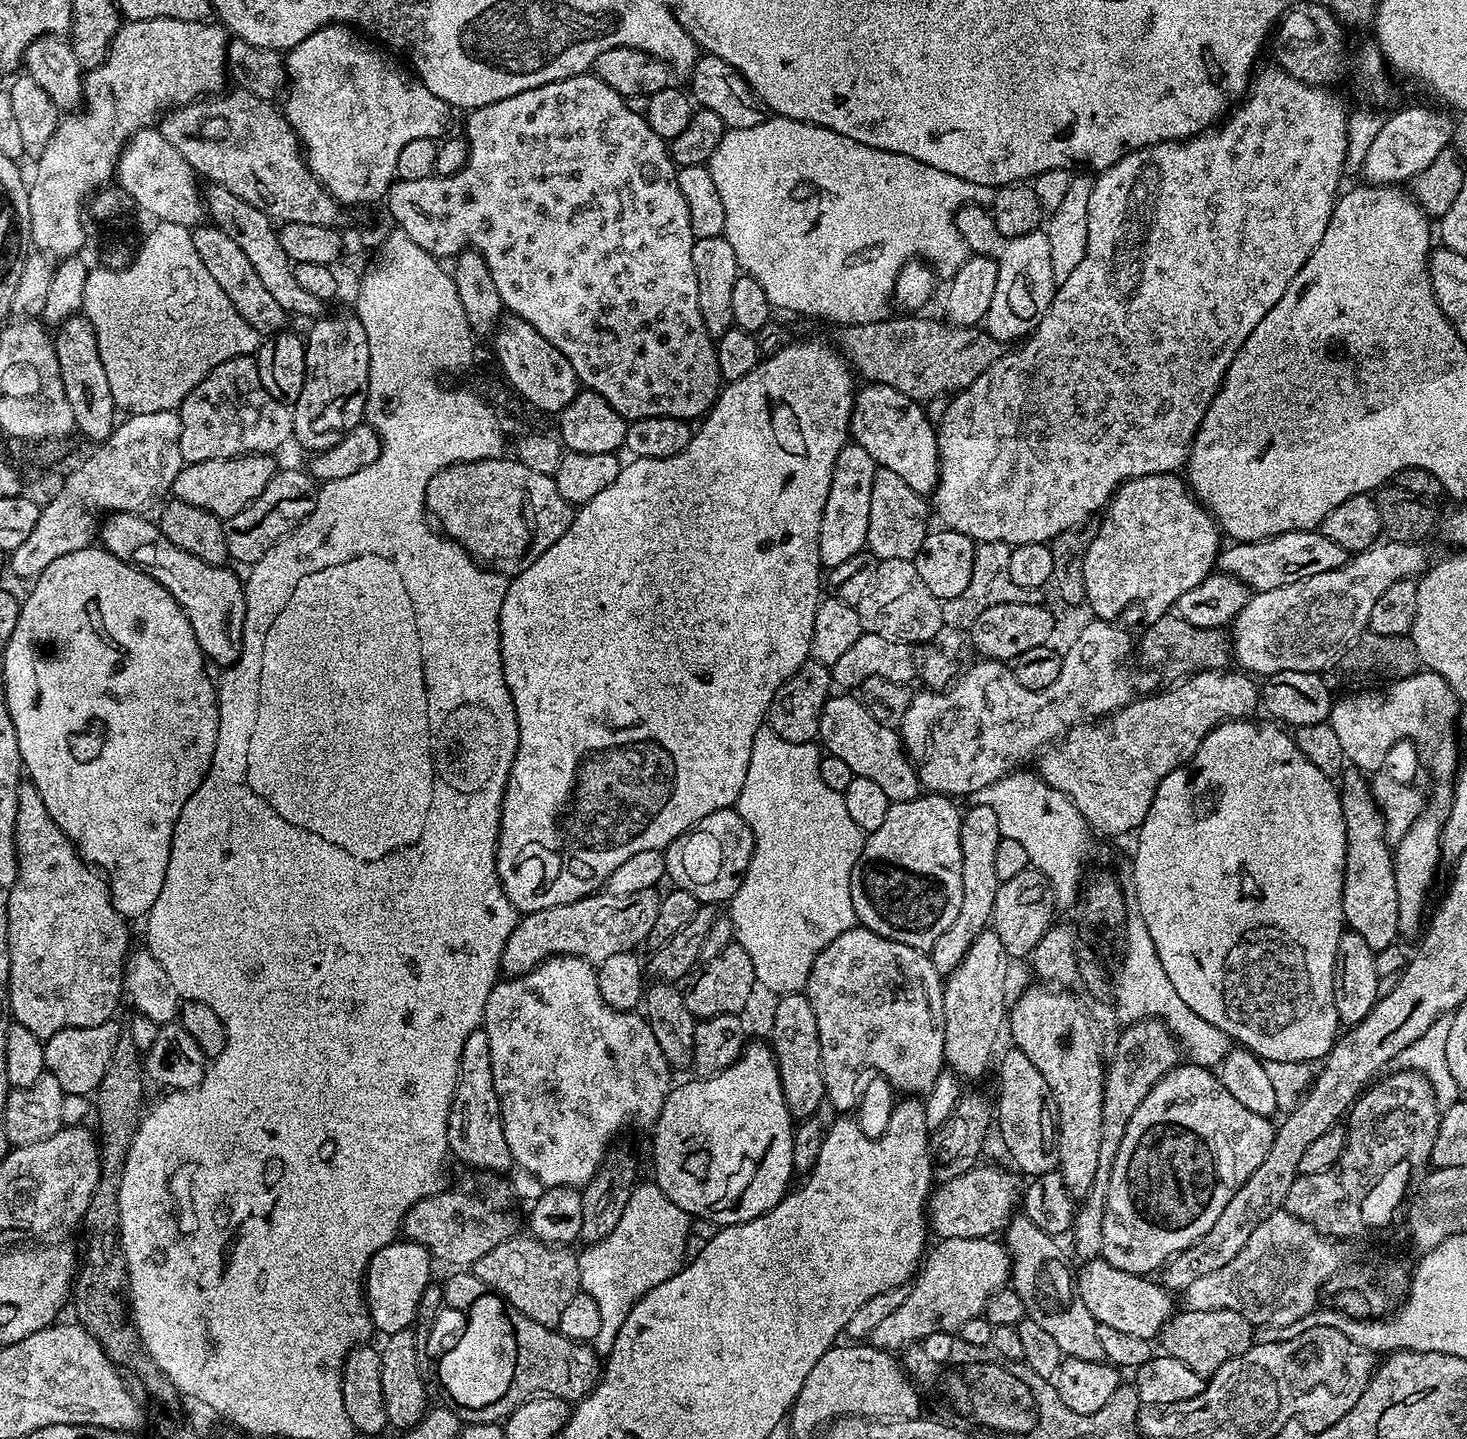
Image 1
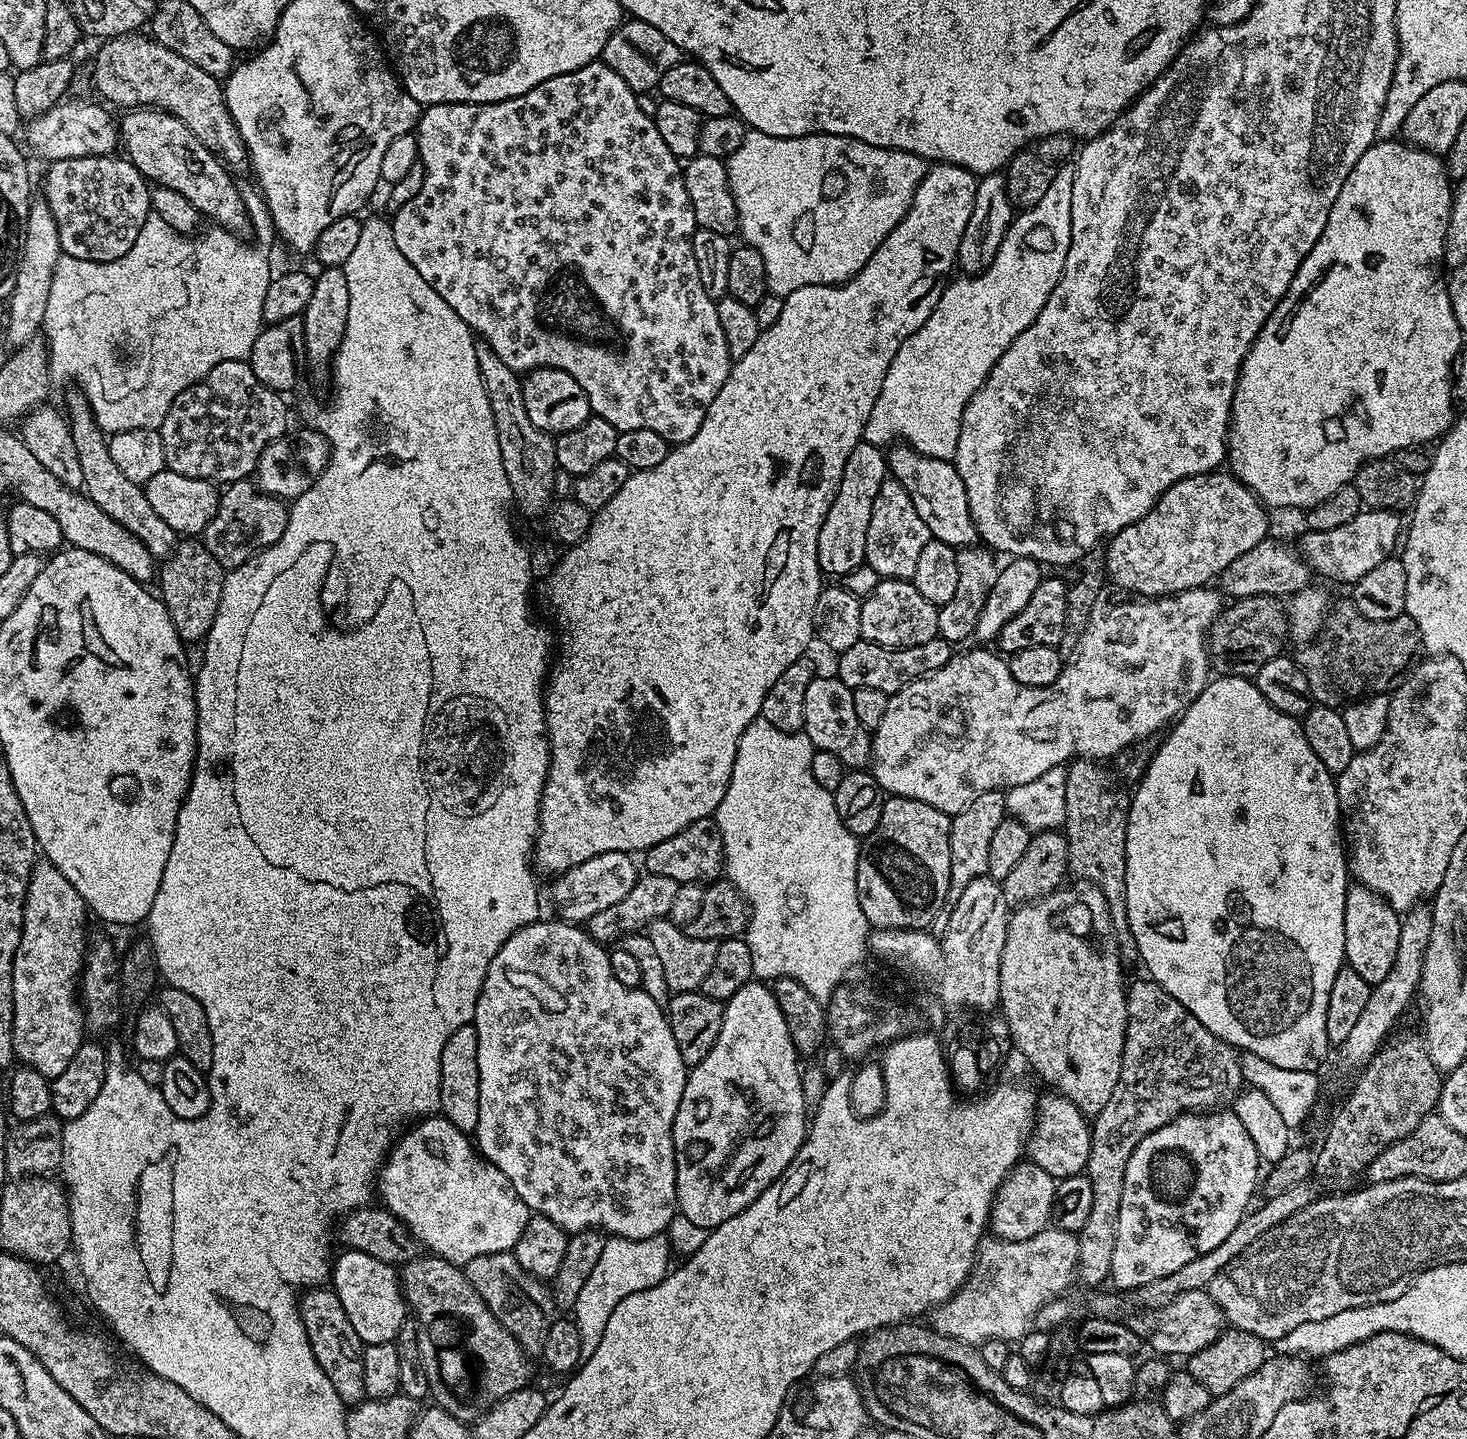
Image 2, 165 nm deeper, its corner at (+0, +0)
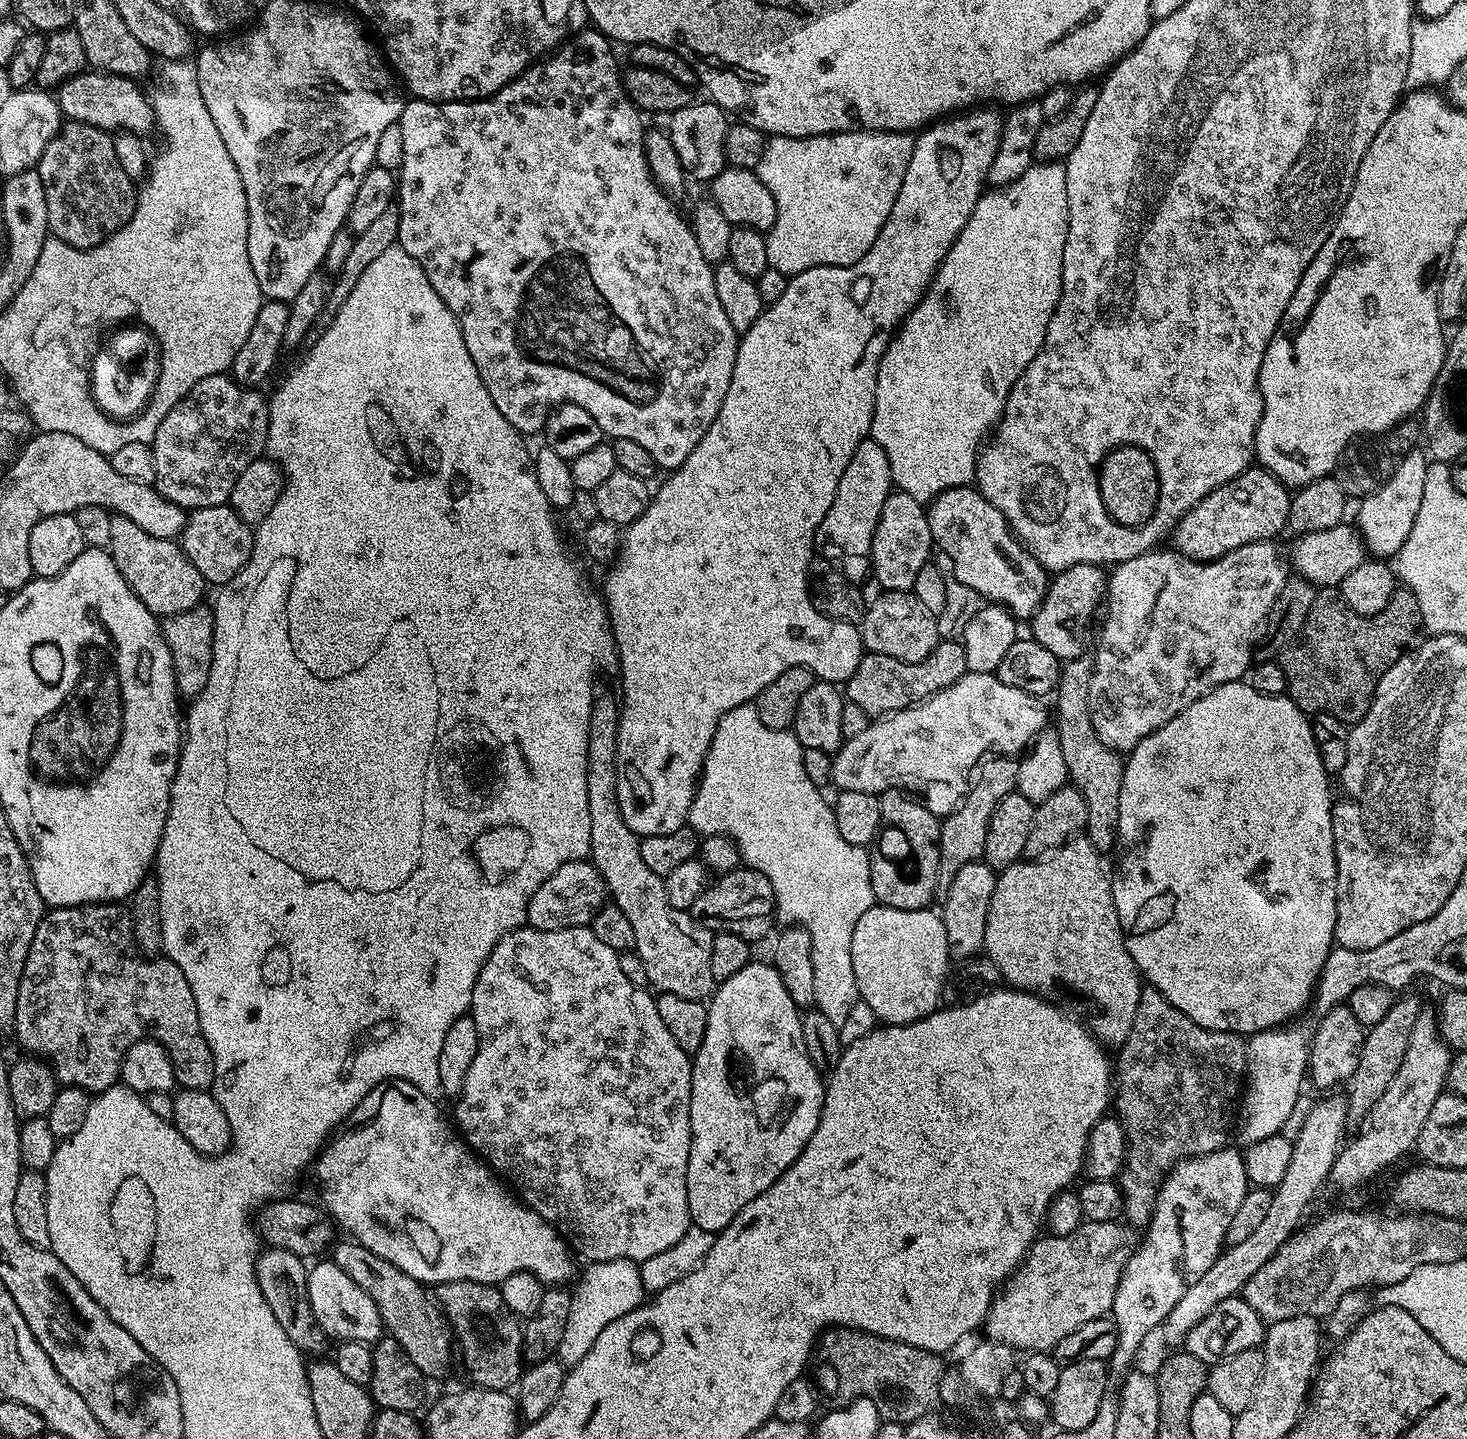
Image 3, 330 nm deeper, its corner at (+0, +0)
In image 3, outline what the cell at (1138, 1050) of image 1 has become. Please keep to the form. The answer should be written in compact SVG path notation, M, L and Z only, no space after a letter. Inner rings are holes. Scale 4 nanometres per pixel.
M1146 986L1140 992L1138 1009L1136 1009L1134 1016L1134 1026L1130 1026L1130 1034L1126 1038L1124 1045L1119 1049L1119 1052L1120 1061L1117 1059L1114 1064L1114 1112L1120 1121L1120 1125L1123 1126L1124 1133L1128 1139L1128 1157L1124 1159L1124 1168L1119 1174L1118 1183L1120 1193L1124 1199L1123 1219L1131 1227L1140 1230L1147 1225L1148 1219L1152 1217L1152 1211L1156 1205L1158 1177L1163 1178L1167 1176L1181 1160L1188 1160L1192 1156L1205 1156L1211 1152L1218 1151L1218 1149L1225 1147L1229 1143L1228 1127L1231 1124L1233 1127L1234 1105L1241 1095L1242 1085L1245 1083L1248 1071L1248 1045L1239 1033L1212 1031L1209 1028L1198 1026L1188 1015L1182 1014L1177 1007L1174 1007L1160 991L1151 986Z

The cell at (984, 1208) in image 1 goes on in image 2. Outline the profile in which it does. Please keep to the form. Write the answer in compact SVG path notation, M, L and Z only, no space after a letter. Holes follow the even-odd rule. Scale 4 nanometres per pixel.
M1031 1162L1017 1164L996 1191L990 1217L991 1235L1001 1240L1022 1242L1026 1238L1034 1238L1034 1234L1049 1227L1053 1223L1056 1210L1057 1183L1053 1176L1042 1170L1042 1166Z

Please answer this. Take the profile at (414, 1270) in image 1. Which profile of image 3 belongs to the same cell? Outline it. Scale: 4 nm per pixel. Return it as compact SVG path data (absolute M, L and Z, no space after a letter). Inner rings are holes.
M324 1258L316 1263L320 1262L307 1269L310 1309L318 1326L328 1338L336 1342L349 1340L369 1346L375 1344L385 1335L386 1329L380 1321L378 1306L374 1306L374 1298L370 1298L370 1294L366 1294L366 1290L362 1290L362 1286L358 1286L350 1274L338 1270L331 1259Z

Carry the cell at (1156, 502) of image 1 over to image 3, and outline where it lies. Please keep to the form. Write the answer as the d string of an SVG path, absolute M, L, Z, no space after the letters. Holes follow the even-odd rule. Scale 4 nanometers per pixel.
M1262 467L1247 468L1238 478L1218 486L1202 502L1198 502L1180 519L1170 533L1171 547L1182 556L1189 556L1191 560L1217 560L1230 550L1238 550L1238 546L1246 546L1263 540L1275 541L1276 535L1288 527L1290 502L1292 501L1288 485L1283 484L1277 476L1270 474Z

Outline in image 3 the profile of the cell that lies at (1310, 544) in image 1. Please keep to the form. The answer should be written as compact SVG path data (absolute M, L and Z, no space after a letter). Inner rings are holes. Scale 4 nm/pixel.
M1420 450L1399 457L1391 478L1379 490L1359 501L1360 509L1356 512L1354 524L1364 539L1365 549L1373 557L1395 557L1396 553L1402 550L1406 538L1410 538L1414 518L1418 518L1418 510L1422 506L1422 493L1426 487L1426 470L1429 463L1429 457Z

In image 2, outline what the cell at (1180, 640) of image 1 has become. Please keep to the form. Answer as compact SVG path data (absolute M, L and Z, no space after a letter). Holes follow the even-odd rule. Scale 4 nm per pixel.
M1251 596L1233 599L1212 623L1208 632L1208 655L1213 673L1222 676L1254 678L1270 658L1285 651L1284 640L1289 639L1288 609L1283 599L1274 596Z

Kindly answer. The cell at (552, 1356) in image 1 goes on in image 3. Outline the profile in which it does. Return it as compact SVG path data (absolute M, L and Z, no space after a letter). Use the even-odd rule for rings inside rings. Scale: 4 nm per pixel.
M344 1238L341 1244L340 1241L333 1243L330 1259L334 1266L338 1266L338 1270L350 1274L350 1278L354 1278L354 1282L358 1282L358 1286L362 1286L370 1298L374 1298L374 1306L378 1306L380 1321L387 1335L400 1343L410 1362L418 1366L425 1378L447 1374L452 1360L454 1364L454 1337L444 1313L429 1297L429 1301L424 1297L425 1285L410 1278L410 1274L398 1270L398 1266L386 1262L386 1258L378 1258L378 1254L366 1250L366 1246L357 1244L351 1238Z

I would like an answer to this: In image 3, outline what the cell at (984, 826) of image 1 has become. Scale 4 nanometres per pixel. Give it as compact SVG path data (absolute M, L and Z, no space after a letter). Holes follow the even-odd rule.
M989 755L979 765L964 801L949 816L943 817L940 825L940 865L936 879L937 901L943 902L946 894L950 894L950 882L954 882L954 877L958 875L958 870L962 870L962 866L983 857L986 850L986 830L990 827L994 806L998 806L998 802L1002 802L1006 794L1016 791L1019 765L1020 760L1011 756Z

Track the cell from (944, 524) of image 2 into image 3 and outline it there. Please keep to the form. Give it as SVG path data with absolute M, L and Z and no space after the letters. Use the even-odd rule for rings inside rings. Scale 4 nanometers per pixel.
M975 487L951 488L939 492L927 505L932 543L954 562L958 582L970 586L981 601L1007 608L1024 622L1038 610L1048 589L1050 573L1012 534L1002 510L994 510Z

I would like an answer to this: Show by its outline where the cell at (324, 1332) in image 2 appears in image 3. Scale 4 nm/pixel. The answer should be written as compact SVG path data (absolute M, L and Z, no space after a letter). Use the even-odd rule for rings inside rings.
M268 1248L257 1255L254 1267L263 1300L270 1306L270 1312L274 1314L275 1321L285 1331L286 1336L294 1342L301 1353L308 1356L321 1355L321 1351L328 1343L328 1337L318 1326L313 1310L310 1309L308 1268L305 1261L281 1248Z

